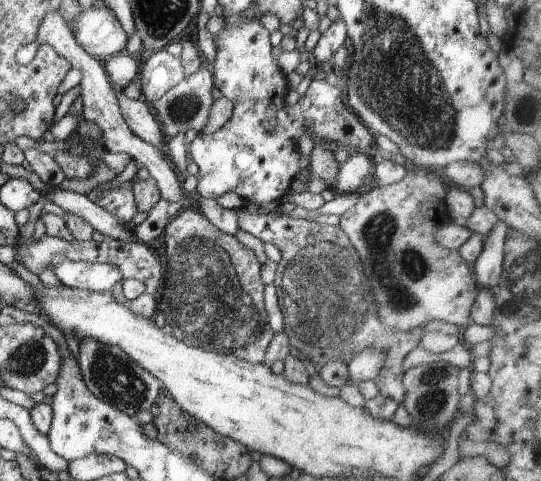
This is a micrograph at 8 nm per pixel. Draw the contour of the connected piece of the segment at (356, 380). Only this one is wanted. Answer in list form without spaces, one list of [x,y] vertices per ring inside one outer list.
[[[375,348],[361,350],[359,354],[355,354],[348,362],[351,385],[361,384],[365,380],[375,380],[387,360],[387,352],[381,352]]]

